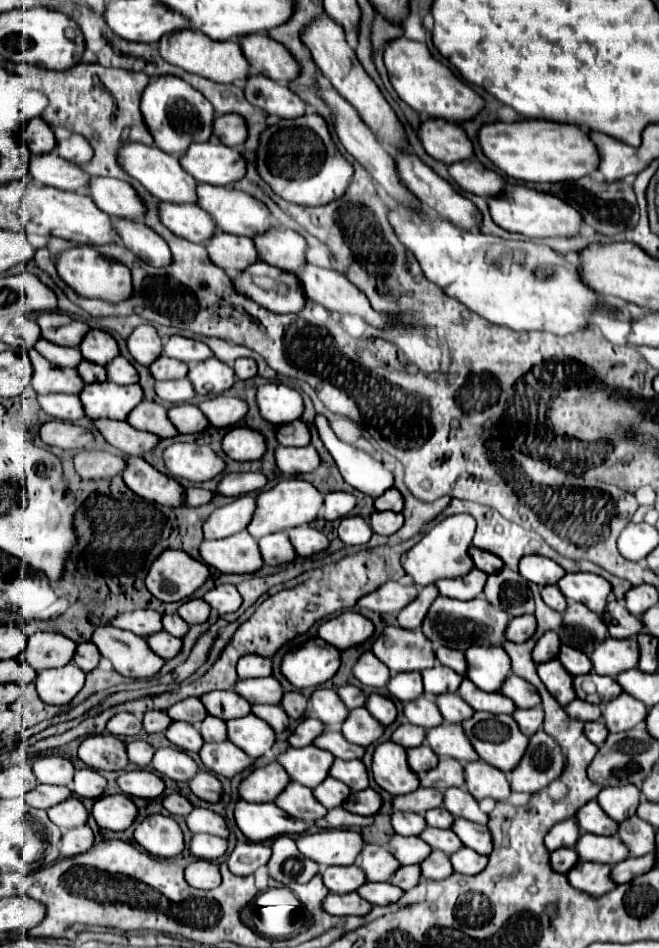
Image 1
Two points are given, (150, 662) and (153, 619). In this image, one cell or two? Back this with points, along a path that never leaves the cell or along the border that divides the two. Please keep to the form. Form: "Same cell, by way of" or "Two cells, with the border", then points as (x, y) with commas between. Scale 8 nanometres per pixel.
Two cells, with the border (109, 624), (113, 625), (114, 627), (118, 627), (118, 629), (132, 631), (132, 633), (135, 633), (140, 637), (147, 638)

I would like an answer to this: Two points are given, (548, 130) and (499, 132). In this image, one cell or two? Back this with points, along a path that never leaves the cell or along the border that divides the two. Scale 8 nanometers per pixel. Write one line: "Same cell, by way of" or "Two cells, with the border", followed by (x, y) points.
Same cell, by way of (522, 129)

